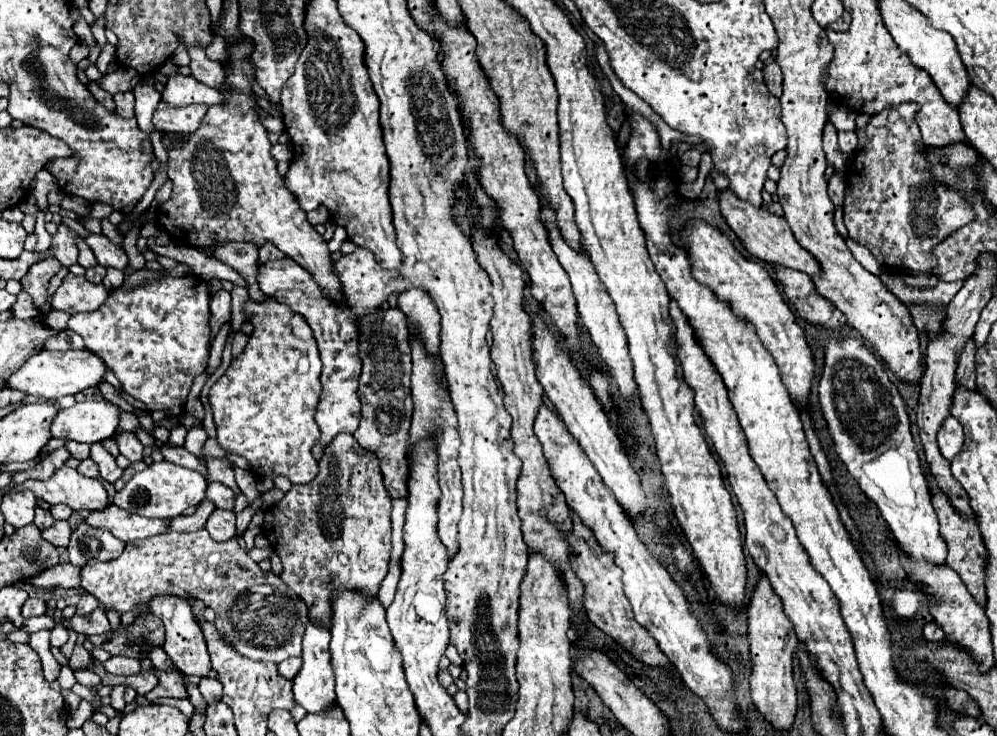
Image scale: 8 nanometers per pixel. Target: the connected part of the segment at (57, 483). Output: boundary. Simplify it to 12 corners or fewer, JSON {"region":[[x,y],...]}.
{"region":[[66,465],[24,487],[50,505],[98,511],[108,505],[100,479]]}

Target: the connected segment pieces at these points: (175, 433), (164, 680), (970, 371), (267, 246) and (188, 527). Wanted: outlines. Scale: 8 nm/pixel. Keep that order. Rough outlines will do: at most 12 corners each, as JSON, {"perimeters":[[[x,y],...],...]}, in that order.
{"perimeters":[[[183,424],[173,430],[166,445],[184,447],[188,430]],[[156,671],[158,687],[146,699],[188,699],[178,671]],[[974,339],[958,355],[956,377],[970,391],[976,389]],[[264,243],[258,255],[258,267],[270,259],[282,259],[272,243]],[[202,501],[194,515],[170,521],[172,531],[204,529],[210,513],[212,501]]]}

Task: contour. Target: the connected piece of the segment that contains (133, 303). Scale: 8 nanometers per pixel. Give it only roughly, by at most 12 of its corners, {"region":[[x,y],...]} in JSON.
{"region":[[200,277],[110,291],[68,329],[148,411],[208,365]]}

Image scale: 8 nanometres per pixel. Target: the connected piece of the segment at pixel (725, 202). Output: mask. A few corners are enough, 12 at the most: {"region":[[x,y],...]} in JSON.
{"region":[[718,191],[726,223],[750,255],[810,277],[818,261],[788,221]]}

